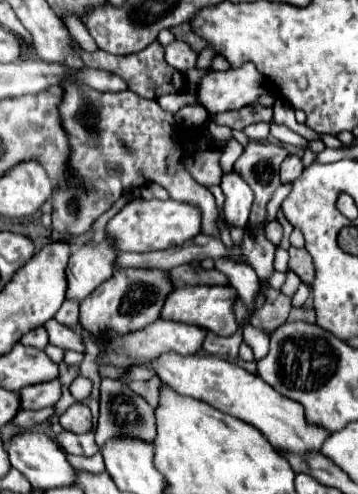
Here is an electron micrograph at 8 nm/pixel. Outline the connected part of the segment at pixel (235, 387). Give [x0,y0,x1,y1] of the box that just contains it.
[138,353,328,451]

